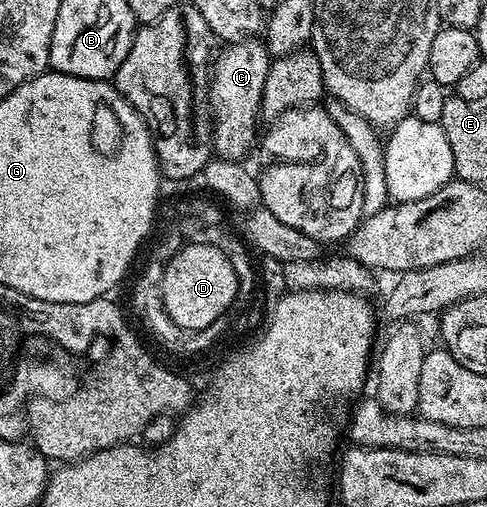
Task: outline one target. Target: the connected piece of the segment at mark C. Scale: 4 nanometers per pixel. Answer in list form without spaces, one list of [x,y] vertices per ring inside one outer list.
[[[258,38],[235,40],[223,48],[226,49],[223,52],[221,49],[213,61],[212,79],[208,85],[213,120],[212,148],[223,160],[245,161],[250,147],[253,144],[255,147],[256,137],[259,135],[258,124],[260,125],[264,82],[268,78],[272,57],[265,43]]]

